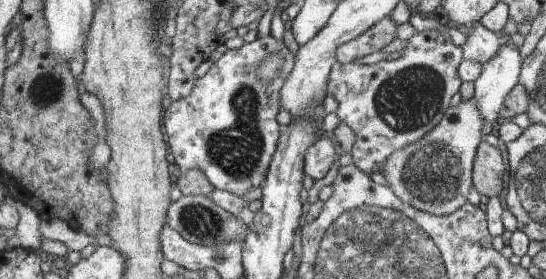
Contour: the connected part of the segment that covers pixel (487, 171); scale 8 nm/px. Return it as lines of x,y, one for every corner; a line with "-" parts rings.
486,142
480,143
472,167
472,185
478,195
486,199
499,197
498,193
502,189
502,173
504,163
498,149
494,149
494,145
490,147

